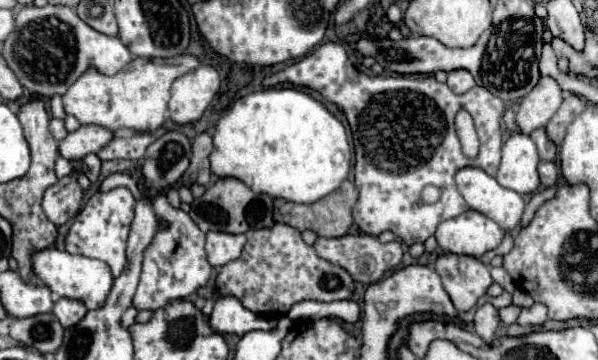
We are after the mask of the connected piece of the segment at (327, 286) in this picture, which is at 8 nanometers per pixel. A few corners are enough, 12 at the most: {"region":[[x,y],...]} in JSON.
{"region":[[285,223],[247,233],[215,281],[267,319],[353,295]]}

